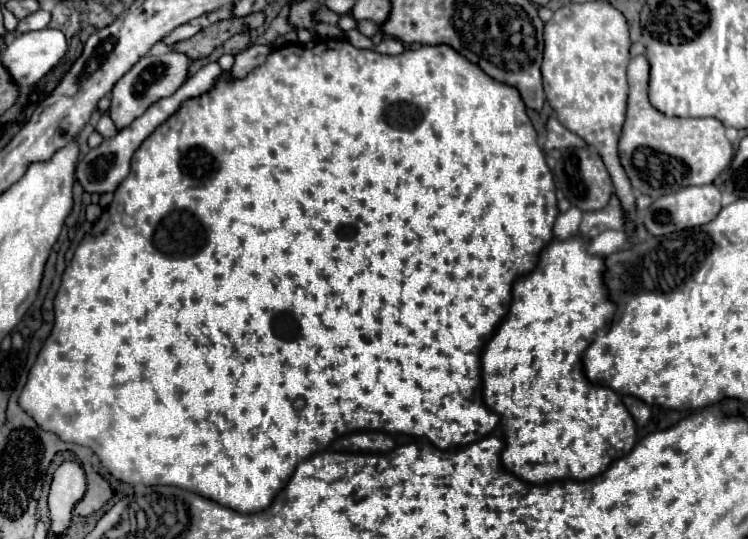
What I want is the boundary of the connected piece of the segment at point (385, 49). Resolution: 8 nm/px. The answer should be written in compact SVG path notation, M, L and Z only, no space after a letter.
M384 38L380 42L380 46L376 46L376 50L380 54L402 54L404 52L404 44L400 40L396 40L396 38Z

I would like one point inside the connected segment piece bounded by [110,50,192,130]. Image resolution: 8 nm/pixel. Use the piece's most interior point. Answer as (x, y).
(153, 77)

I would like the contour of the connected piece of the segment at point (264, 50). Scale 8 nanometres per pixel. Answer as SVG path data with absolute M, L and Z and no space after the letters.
M250 46L244 52L238 52L234 56L234 66L230 68L232 78L244 78L248 72L252 72L256 66L264 64L266 56L270 54L268 46Z

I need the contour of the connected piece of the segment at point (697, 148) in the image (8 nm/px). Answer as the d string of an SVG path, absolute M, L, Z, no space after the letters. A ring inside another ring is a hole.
M646 56L632 58L628 66L628 84L630 84L628 112L626 112L626 122L618 144L620 162L632 182L632 188L640 194L648 194L650 198L660 198L664 194L672 194L686 186L712 184L714 178L732 160L732 144L726 138L724 124L716 118L668 118L662 112L654 110L654 106L648 100L648 72L650 72L650 64Z

